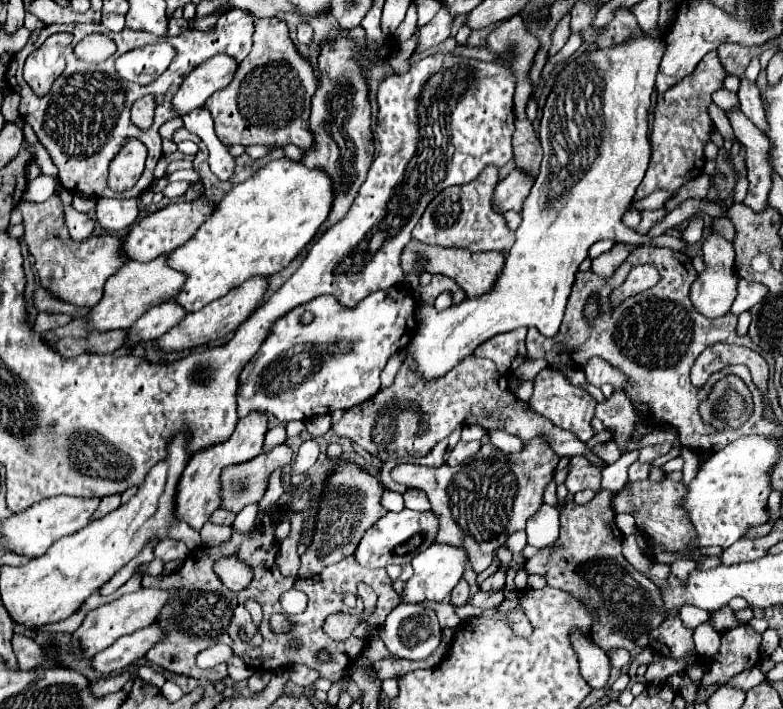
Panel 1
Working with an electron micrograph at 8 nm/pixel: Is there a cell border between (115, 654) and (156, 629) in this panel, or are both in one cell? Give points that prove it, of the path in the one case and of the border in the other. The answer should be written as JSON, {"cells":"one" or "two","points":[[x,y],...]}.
{"cells":"one","points":[[119,648]]}

